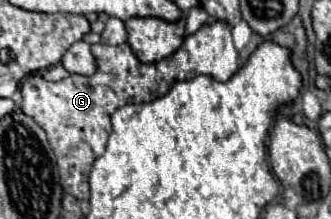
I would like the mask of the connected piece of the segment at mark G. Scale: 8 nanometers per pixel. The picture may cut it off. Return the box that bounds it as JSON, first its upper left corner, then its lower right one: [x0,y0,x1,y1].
[21,20,239,200]

